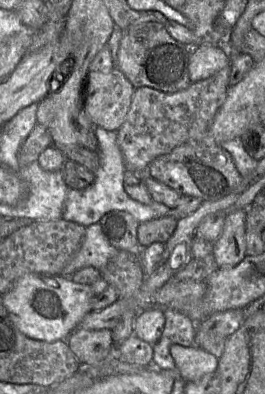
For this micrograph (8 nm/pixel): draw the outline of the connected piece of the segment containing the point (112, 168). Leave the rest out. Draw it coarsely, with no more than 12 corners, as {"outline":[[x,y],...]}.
{"outline":[[95,128],[99,166],[85,189],[69,188],[64,220],[84,227],[121,210],[139,223],[176,209],[124,190],[117,131]]}

